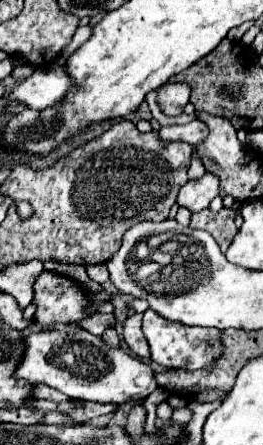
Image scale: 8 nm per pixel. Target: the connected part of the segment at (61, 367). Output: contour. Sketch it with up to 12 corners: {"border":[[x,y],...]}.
{"border":[[88,331],[26,337],[16,377],[70,399],[144,401],[148,363]]}

